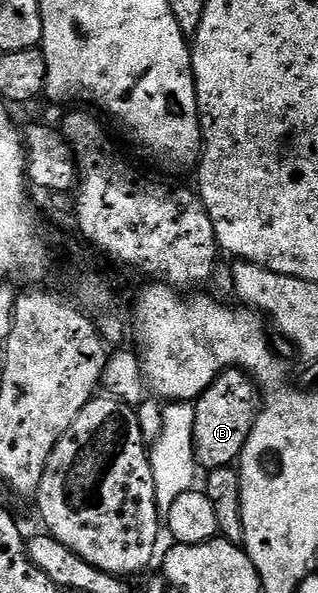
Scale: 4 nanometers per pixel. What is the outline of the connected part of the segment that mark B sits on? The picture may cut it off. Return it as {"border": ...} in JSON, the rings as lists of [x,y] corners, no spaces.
{"border":[[[228,369],[205,389],[198,399],[194,400],[195,416],[193,417],[193,445],[195,462],[207,471],[216,471],[221,467],[232,466],[249,441],[251,427],[259,415],[261,395],[255,392],[256,384],[244,372]]]}

